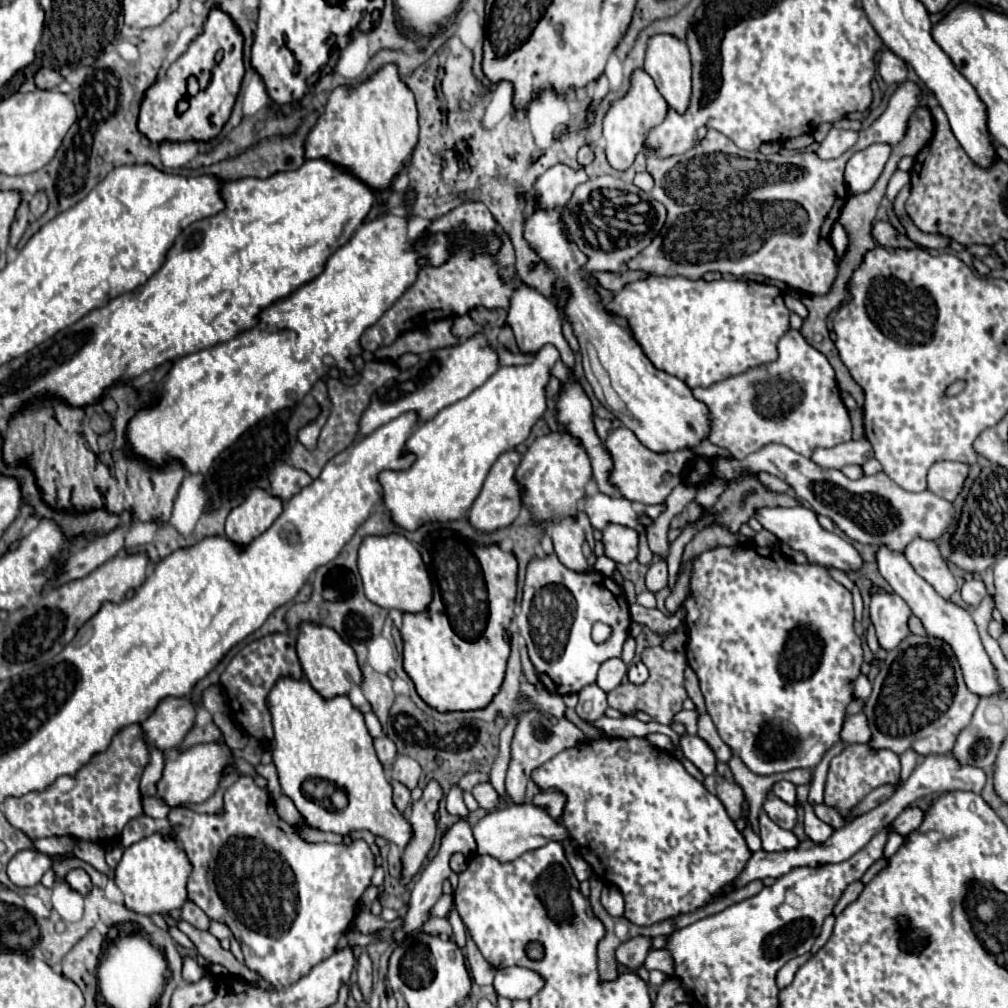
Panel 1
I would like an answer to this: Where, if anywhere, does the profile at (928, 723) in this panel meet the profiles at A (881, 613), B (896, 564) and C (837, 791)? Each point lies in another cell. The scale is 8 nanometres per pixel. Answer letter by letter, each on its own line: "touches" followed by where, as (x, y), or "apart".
A: touches (899, 642)
B: touches (956, 662)
C: touches (886, 748)

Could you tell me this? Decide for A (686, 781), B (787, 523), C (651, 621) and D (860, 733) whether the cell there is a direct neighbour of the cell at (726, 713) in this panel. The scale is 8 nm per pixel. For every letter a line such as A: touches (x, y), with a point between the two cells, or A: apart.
A: apart
B: touches (818, 565)
C: touches (686, 613)
D: touches (841, 728)

